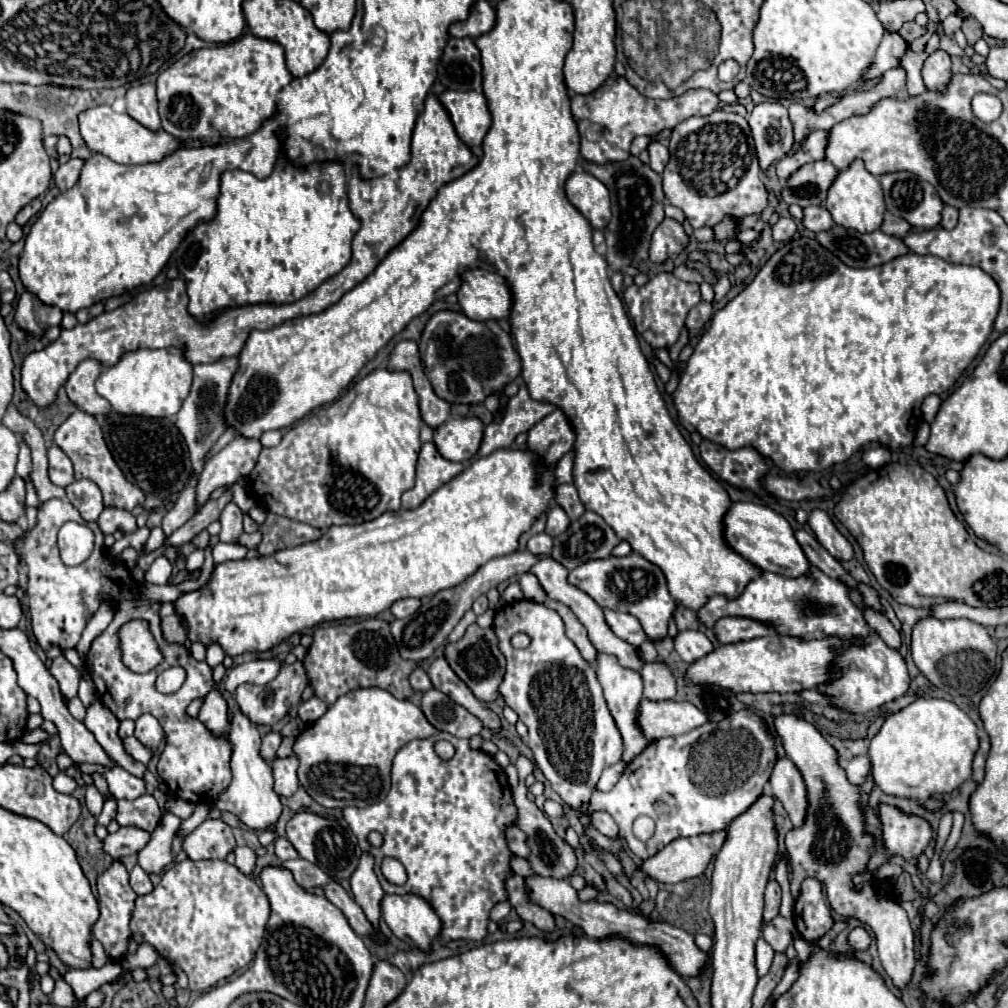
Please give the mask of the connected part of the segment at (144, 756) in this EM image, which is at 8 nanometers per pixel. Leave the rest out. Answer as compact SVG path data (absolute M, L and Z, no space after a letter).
M130 736L130 738L124 738L122 740L124 742L124 748L126 748L126 754L130 754L136 762L142 762L142 764L148 764L148 760L152 758L152 752L146 748L146 746L142 746L134 736Z

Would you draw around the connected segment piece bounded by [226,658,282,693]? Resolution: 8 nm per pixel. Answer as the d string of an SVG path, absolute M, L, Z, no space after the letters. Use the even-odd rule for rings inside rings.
M250 660L250 664L241 664L232 667L227 673L227 691L234 693L239 685L244 683L268 684L276 672L280 670L280 660ZM236 670L236 672L234 672ZM234 674L234 680L230 680Z

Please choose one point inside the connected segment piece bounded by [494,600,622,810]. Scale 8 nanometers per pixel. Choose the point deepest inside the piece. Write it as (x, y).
(553, 690)

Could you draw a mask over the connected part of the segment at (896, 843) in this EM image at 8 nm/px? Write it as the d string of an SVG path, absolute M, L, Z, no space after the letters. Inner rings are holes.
M888 804L878 806L878 816L882 820L884 846L892 854L916 862L916 856L920 856L932 840L930 824L920 816L902 814L898 808Z

